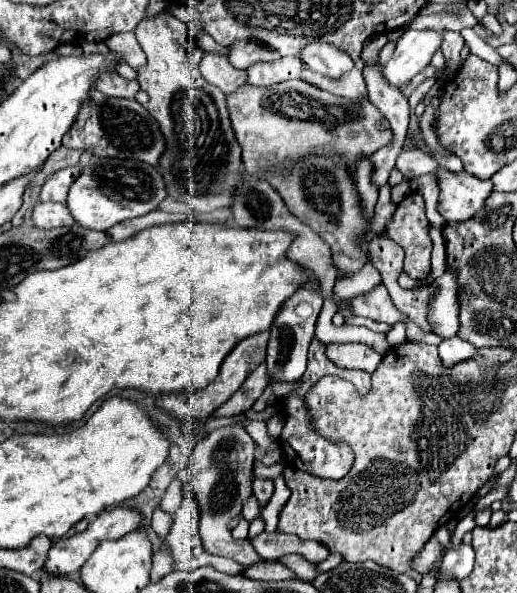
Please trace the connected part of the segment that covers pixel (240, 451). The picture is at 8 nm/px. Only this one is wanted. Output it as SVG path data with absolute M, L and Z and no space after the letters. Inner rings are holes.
M242 425L222 427L206 435L196 443L190 453L186 469L180 473L182 481L194 487L194 495L200 501L200 537L204 549L212 555L230 557L244 567L264 561L250 543L236 543L228 531L228 521L242 511L242 501L252 495L252 461L254 461L254 441L244 431Z

